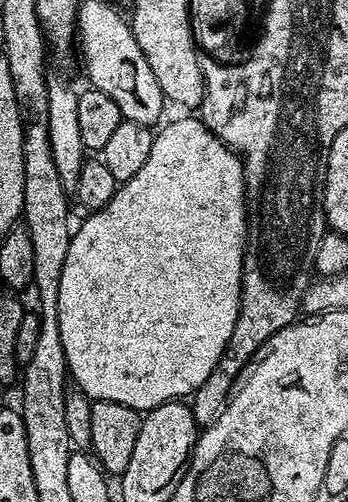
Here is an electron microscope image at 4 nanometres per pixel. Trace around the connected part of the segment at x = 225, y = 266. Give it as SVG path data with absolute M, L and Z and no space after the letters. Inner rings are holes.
M192 117L192 119L175 119L172 123L166 123L164 122L158 128L160 131L157 131L155 135L153 149L149 149L149 161L145 161L145 165L141 165L141 170L138 173L133 173L133 177L129 177L129 181L119 184L114 197L109 201L109 205L105 205L99 211L90 212L86 216L87 220L80 227L78 224L74 228L71 244L69 245L69 253L65 256L65 269L61 269L61 285L59 286L59 296L57 297L57 309L61 317L61 345L65 349L67 370L70 378L73 380L74 386L82 390L92 401L117 401L117 405L129 405L136 409L150 409L157 405L165 405L166 403L178 400L180 397L194 395L197 388L207 380L209 373L213 373L217 361L221 361L221 357L233 337L233 325L237 325L239 302L241 301L241 293L243 292L243 250L247 247L247 182L243 179L243 161L231 148L223 144L204 125L202 119L198 117Z

